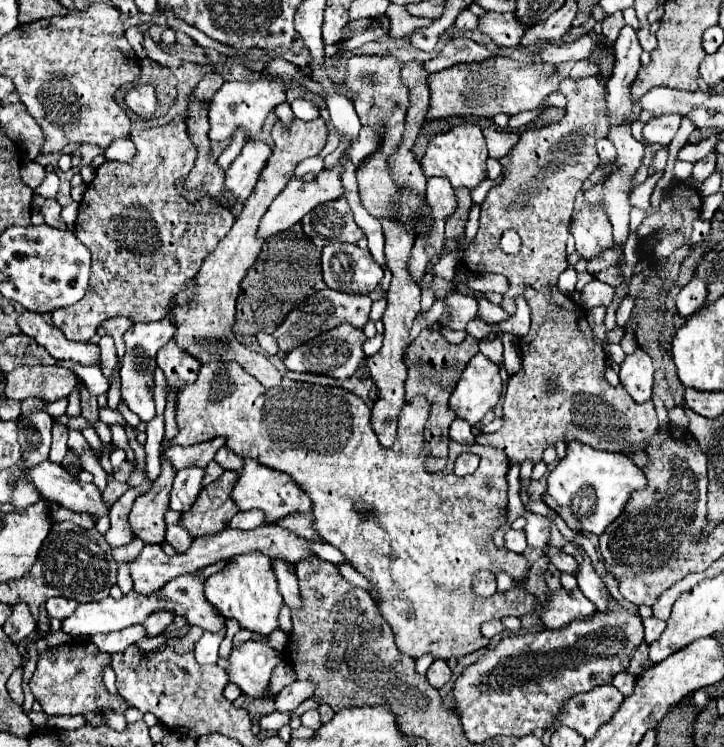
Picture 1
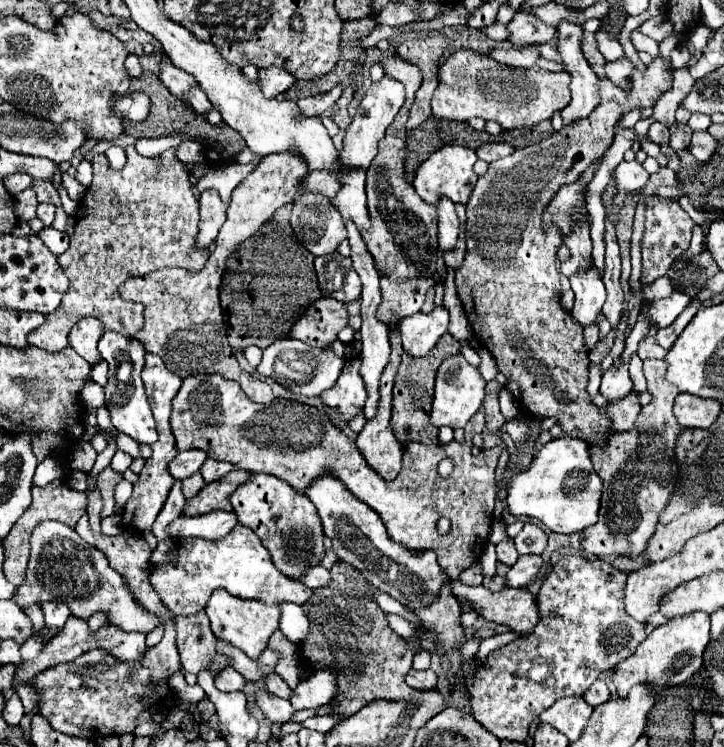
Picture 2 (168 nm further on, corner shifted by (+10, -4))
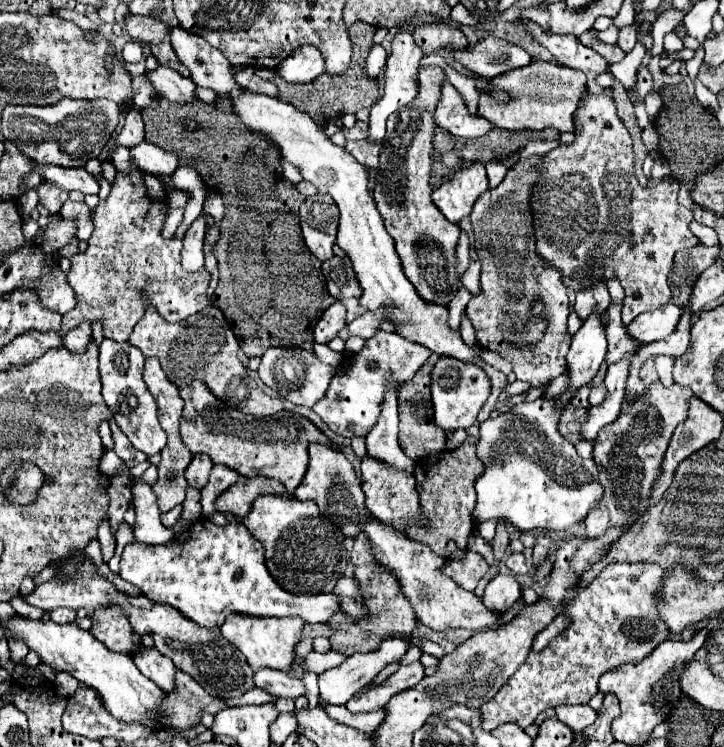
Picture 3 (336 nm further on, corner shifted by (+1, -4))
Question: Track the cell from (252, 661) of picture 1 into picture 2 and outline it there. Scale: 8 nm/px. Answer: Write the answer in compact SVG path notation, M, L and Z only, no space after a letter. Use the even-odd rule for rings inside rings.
M256 692L256 704L262 708L264 716L270 722L286 724L286 722L292 722L292 716L296 714L296 710L292 708L290 700L278 698L278 696L270 694L270 692Z

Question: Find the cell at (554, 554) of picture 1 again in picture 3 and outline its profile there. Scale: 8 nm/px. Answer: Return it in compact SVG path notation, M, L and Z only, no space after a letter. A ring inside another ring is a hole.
M497 574L485 588L483 602L489 610L505 612L511 608L511 604L519 598L519 582L511 574Z

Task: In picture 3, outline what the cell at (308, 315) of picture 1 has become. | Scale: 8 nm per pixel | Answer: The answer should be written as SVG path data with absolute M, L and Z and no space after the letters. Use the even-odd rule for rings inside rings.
M333 302L325 310L325 314L319 318L319 322L315 326L315 332L313 332L315 334L315 342L319 342L319 344L331 342L339 334L339 330L347 324L345 316L347 316L347 310L345 310L343 302Z

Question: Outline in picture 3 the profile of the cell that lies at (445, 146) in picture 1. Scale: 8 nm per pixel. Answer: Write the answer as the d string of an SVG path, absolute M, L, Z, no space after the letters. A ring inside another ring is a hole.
M467 162L453 170L453 174L433 190L433 202L443 216L455 224L471 214L475 200L489 188L485 166L481 162Z

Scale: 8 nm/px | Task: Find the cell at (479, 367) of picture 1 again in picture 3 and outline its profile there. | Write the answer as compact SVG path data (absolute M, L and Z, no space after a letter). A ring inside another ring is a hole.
M441 358L433 368L433 382L431 382L431 394L433 394L433 410L435 410L435 424L443 430L457 430L457 428L469 428L485 404L485 400L491 394L491 380L489 376L475 364L467 364L463 360L455 358Z

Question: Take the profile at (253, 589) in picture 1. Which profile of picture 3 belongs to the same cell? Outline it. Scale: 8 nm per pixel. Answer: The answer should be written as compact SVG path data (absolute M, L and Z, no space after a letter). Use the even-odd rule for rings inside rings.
M229 616L223 626L221 634L225 640L235 644L247 658L253 672L259 668L275 668L275 670L289 670L295 654L293 648L301 640L303 620L299 616L287 616L287 618L253 618L253 616Z

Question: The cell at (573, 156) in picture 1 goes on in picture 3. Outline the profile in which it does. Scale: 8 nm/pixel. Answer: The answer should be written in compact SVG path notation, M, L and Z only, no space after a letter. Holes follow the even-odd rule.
M541 156L519 158L519 162L507 170L503 182L489 188L473 206L471 224L475 232L475 250L481 260L481 292L467 304L467 318L477 330L479 344L499 352L507 362L511 362L517 380L529 382L533 388L545 386L565 372L565 356L571 344L571 336L567 332L569 298L567 288L563 286L563 274L557 268L551 268L551 264L535 252L531 188L535 186L535 180L539 180L539 170L535 168L539 158ZM539 300L543 304L543 320L547 324L543 338L531 348L503 344L503 334L511 328L527 328L529 312Z

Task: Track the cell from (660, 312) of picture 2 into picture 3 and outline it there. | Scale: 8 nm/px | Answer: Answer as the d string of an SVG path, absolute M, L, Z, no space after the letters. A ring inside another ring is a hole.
M669 302L663 308L643 312L639 318L635 318L629 326L627 332L639 342L639 344L649 344L655 340L667 338L671 332L675 332L679 318L683 314L683 308Z

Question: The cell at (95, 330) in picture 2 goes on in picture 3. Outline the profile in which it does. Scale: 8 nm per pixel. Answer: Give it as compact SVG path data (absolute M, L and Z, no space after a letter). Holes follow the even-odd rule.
M89 322L79 324L77 328L69 330L69 332L63 336L65 348L69 348L69 350L73 350L73 352L85 352L89 342L91 342L91 324L89 324Z

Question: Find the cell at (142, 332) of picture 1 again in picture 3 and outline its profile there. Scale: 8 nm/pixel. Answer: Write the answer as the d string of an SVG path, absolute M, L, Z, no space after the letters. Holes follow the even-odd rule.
M107 338L101 342L99 372L103 382L103 398L113 412L117 426L125 432L131 444L137 450L145 452L147 456L153 456L163 450L163 446L167 444L167 436L157 418L155 398L151 396L151 392L143 382L143 364L145 364L143 352L139 352L139 348L131 346L129 342L115 342Z

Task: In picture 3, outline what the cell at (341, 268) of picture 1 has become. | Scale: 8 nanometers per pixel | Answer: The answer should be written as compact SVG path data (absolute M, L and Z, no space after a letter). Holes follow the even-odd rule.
M333 256L323 262L323 276L327 282L327 290L335 300L359 298L361 288L359 280L355 280L355 270L351 268L351 260L347 256Z

